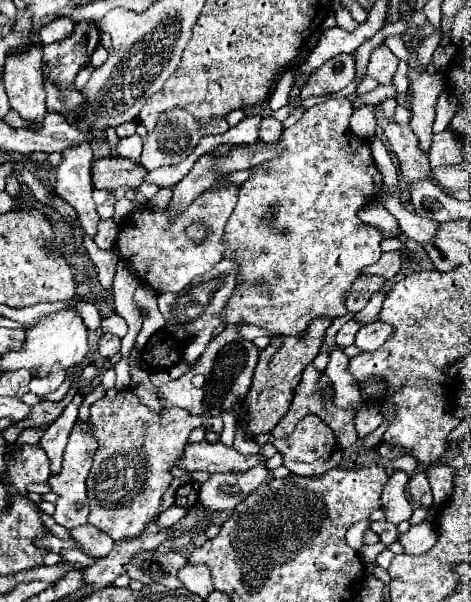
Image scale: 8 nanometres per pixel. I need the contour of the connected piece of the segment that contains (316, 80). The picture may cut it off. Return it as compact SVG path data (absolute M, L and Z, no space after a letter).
M341 53L311 73L309 83L301 91L301 99L317 95L333 95L343 87L347 87L353 79L355 79L355 57Z

